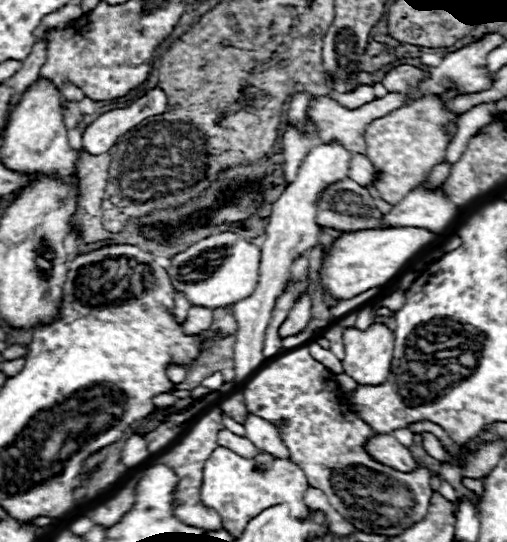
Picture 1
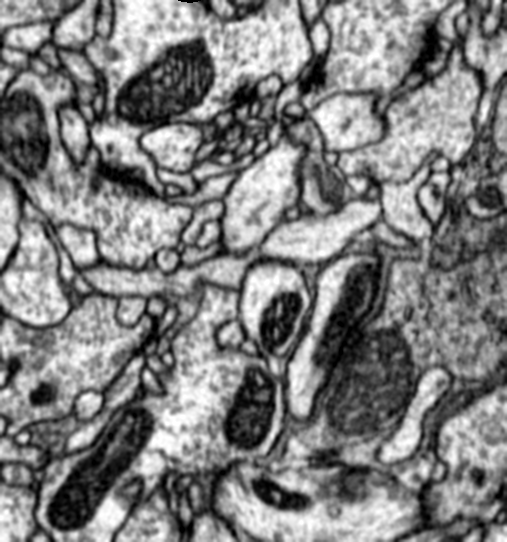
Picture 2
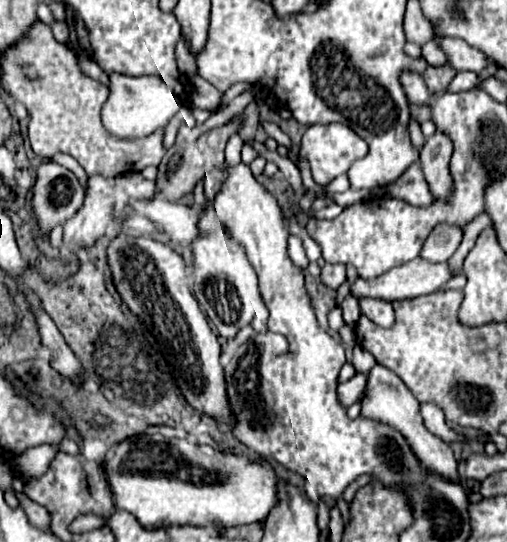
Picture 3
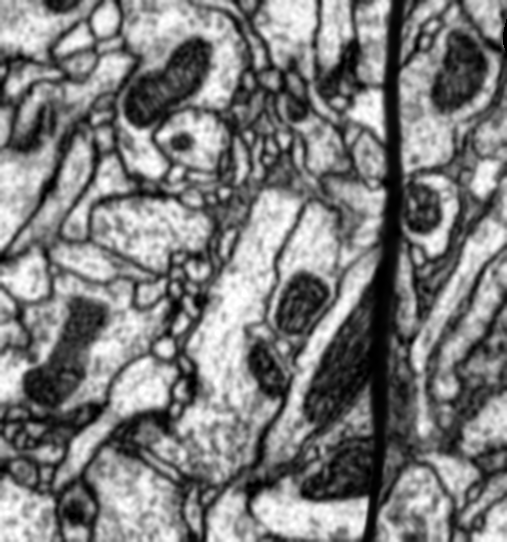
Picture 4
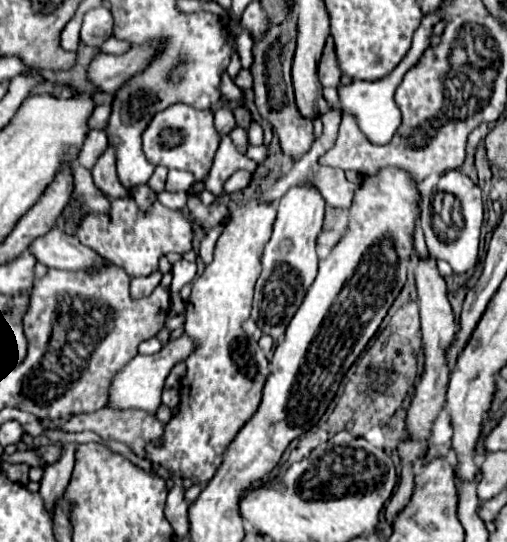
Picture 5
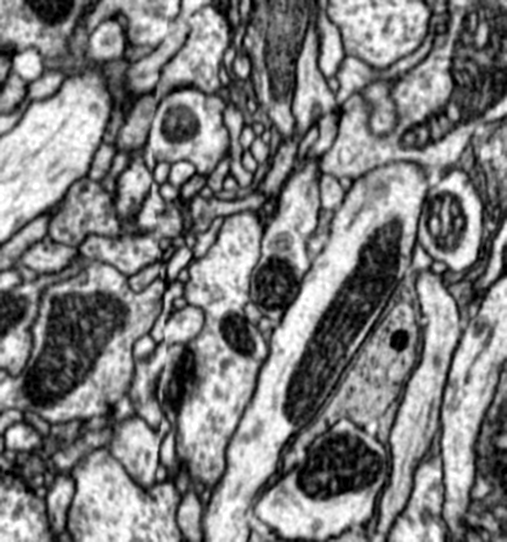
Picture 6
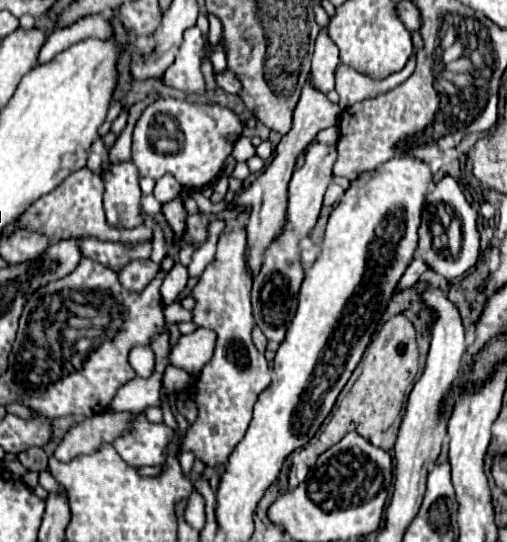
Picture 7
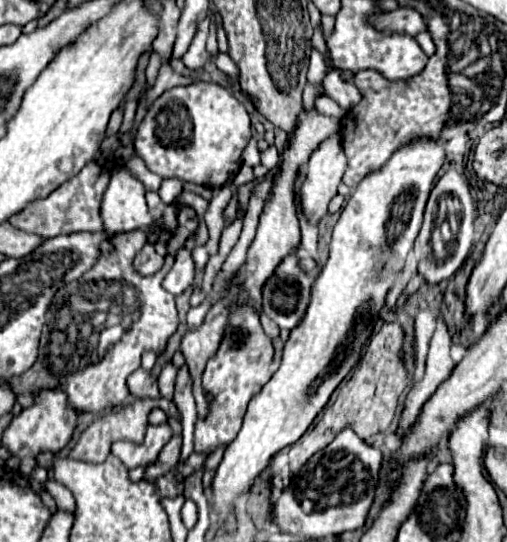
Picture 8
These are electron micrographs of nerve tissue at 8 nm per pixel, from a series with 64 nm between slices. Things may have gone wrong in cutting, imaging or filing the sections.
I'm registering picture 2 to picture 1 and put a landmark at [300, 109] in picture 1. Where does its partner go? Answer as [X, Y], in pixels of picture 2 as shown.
[417, 239]

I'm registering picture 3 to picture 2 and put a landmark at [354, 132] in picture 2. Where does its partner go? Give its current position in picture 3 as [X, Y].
[142, 121]

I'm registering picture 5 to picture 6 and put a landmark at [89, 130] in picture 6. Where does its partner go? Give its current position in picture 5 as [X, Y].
[83, 121]

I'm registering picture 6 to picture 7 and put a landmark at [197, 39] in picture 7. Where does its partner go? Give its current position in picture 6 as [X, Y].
[210, 20]

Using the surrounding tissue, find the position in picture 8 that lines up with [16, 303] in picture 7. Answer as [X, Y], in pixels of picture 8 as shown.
[35, 297]

